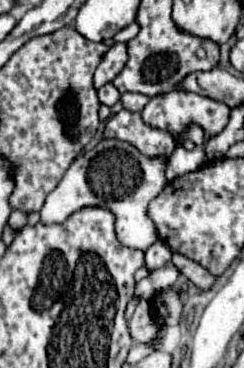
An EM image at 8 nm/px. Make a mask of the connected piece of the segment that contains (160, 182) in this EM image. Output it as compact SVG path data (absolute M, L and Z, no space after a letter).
M104 138L92 150L82 152L78 158L74 158L60 184L46 196L46 202L40 210L40 222L64 222L70 214L82 208L102 206L116 218L114 226L120 244L136 250L148 250L158 240L158 232L152 220L146 216L146 208L150 200L154 200L168 184L164 170L166 158L150 158L130 142Z

